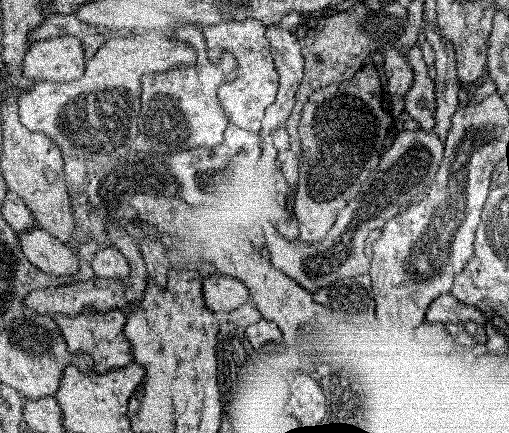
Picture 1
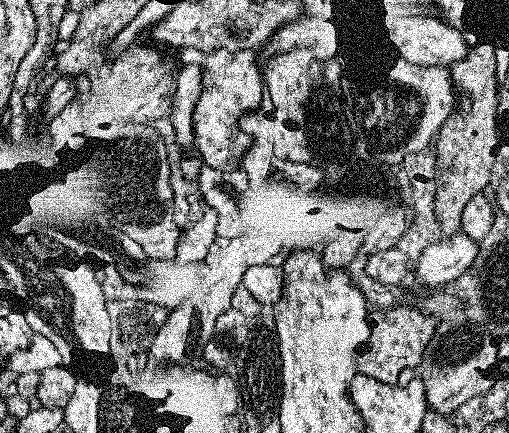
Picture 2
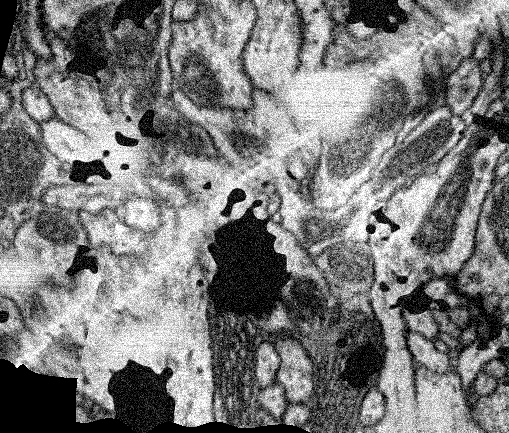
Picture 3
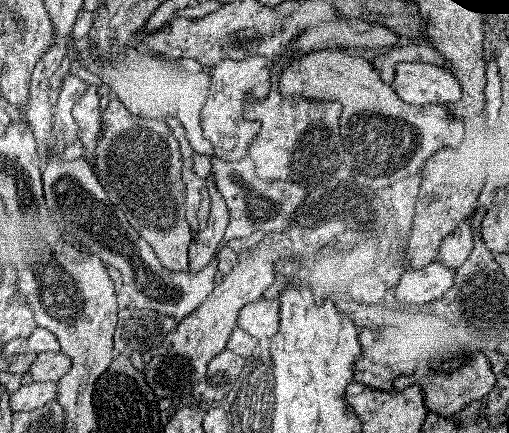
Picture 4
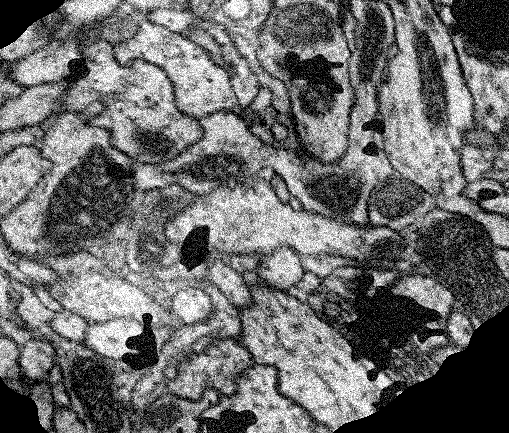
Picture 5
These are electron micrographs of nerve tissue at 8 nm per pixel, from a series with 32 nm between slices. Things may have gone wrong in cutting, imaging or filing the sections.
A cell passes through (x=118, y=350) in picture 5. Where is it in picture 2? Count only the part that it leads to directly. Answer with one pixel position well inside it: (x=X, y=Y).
(x=449, y=259)

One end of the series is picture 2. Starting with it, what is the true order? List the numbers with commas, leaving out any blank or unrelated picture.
2, 4, 1, 3, 5

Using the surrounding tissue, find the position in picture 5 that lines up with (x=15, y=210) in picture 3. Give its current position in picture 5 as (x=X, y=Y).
(x=126, y=430)

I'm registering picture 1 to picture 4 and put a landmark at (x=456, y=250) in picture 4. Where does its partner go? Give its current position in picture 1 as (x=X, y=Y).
(x=22, y=219)

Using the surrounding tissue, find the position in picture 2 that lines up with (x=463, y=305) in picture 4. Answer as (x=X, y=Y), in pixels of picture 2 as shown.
(x=490, y=279)

